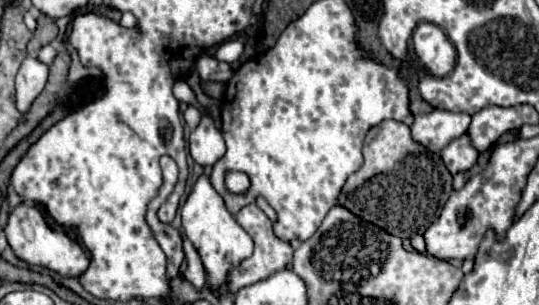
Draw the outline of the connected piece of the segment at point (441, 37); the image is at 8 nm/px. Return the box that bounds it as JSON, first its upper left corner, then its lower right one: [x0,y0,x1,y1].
[412,23,456,75]

